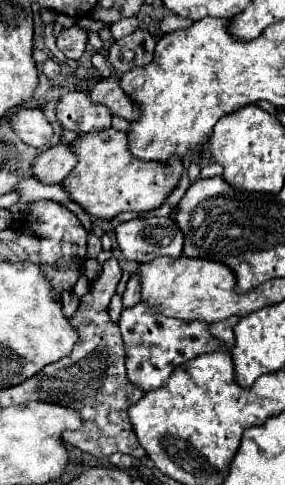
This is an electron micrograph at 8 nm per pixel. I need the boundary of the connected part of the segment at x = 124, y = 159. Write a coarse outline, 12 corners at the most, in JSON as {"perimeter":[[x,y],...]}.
{"perimeter":[[105,129],[69,147],[61,185],[89,215],[161,207],[183,163],[145,163],[127,133]]}

